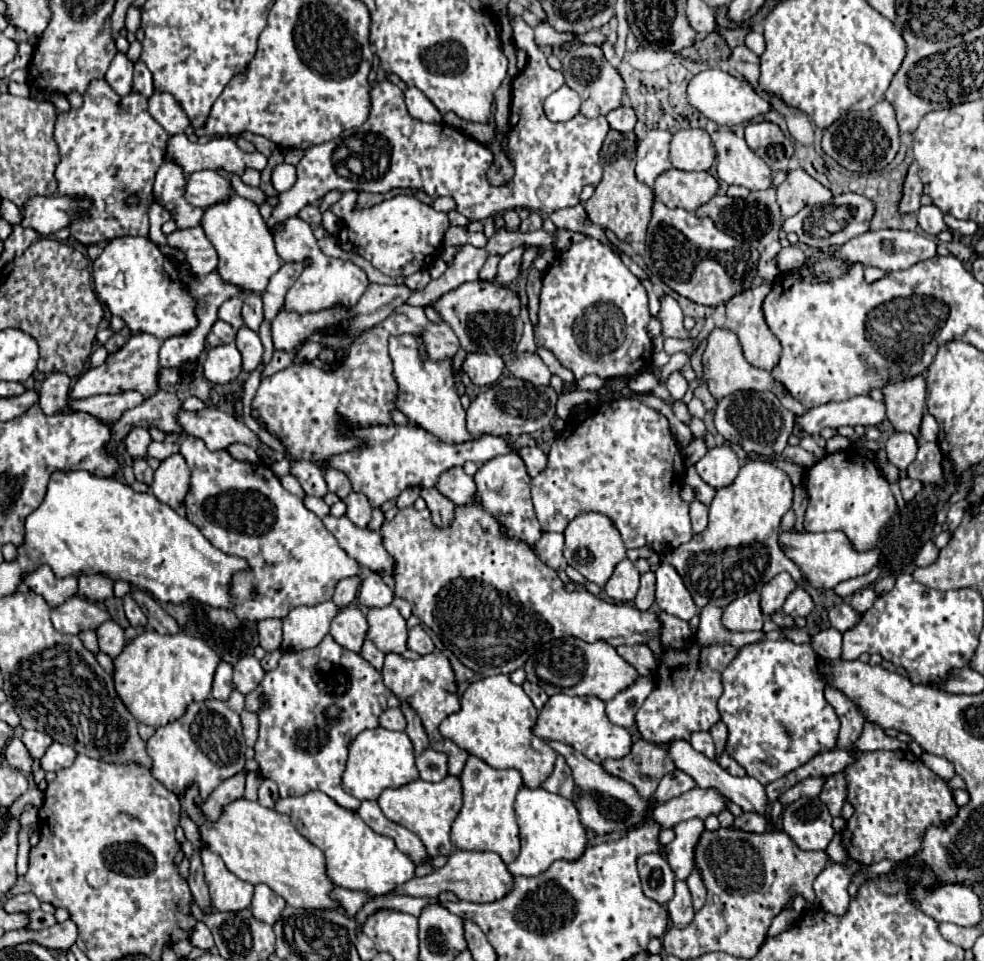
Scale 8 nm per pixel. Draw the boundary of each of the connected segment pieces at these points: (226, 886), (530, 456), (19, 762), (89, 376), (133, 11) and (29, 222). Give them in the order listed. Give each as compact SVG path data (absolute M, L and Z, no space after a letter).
M200 850L212 906L218 912L238 912L250 906L254 886L236 878L212 850Z
M538 446L522 448L518 454L520 454L522 460L526 462L528 474L530 474L532 478L536 478L536 476L546 468L546 460L548 460L548 458L546 458L546 454L542 452L542 448L538 448Z
M20 738L10 740L10 744L4 750L4 758L12 768L20 770L24 776L32 772L32 756Z
M132 332L128 342L114 354L106 358L106 362L100 368L90 368L84 372L76 386L72 388L72 398L90 398L96 394L112 394L112 390L138 390L146 398L158 392L158 370L156 370L156 358L158 350L162 346L162 340L148 334L148 332Z
M131 5L127 11L125 27L129 32L136 33L140 28L140 9Z
M36 196L28 200L26 206L22 208L24 212L22 226L30 226L38 234L50 236L56 230L66 228L70 224L76 206L88 208L88 202L78 202L76 198L68 198L68 196L52 196L52 198Z

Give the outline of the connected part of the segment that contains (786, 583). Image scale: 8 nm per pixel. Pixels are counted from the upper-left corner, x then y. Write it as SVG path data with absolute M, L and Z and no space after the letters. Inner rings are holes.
M788 572L776 574L770 582L766 582L760 590L760 608L766 616L778 612L788 598L788 594L796 588L796 582Z

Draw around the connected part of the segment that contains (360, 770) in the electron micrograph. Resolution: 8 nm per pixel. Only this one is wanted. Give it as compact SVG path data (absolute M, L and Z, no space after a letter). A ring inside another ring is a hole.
M372 728L360 732L350 744L346 770L342 774L342 788L358 800L376 800L386 788L400 788L418 780L414 766L414 748L406 732L394 732L386 728Z

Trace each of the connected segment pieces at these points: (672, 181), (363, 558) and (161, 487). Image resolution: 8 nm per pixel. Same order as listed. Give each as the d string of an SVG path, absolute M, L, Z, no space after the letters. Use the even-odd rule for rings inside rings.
M672 168L656 178L652 190L656 200L668 208L684 208L694 212L718 192L718 182L708 172L684 172Z
M324 516L322 524L328 532L334 534L334 538L340 542L340 546L358 560L360 566L366 566L370 570L386 570L394 572L394 562L388 556L388 552L382 546L382 538L378 532L362 530L354 526L346 516Z
M174 454L162 460L160 468L154 472L152 494L168 504L170 508L178 508L190 490L190 470L180 454Z

